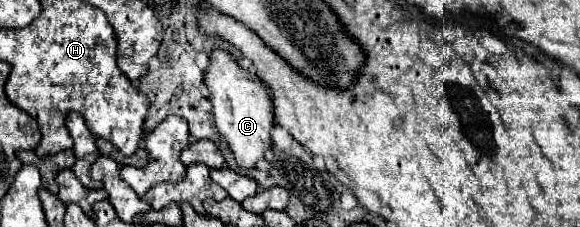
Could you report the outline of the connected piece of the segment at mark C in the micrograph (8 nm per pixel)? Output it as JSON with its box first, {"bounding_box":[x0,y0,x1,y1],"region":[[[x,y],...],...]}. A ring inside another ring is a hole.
{"bounding_box":[204,49,274,167],"region":[[[212,49],[208,55],[208,67],[204,71],[204,85],[210,91],[212,115],[218,133],[228,141],[234,159],[242,167],[256,167],[270,149],[270,127],[274,125],[274,107],[268,97],[268,89],[252,71],[238,65],[238,61],[224,49]]]}

